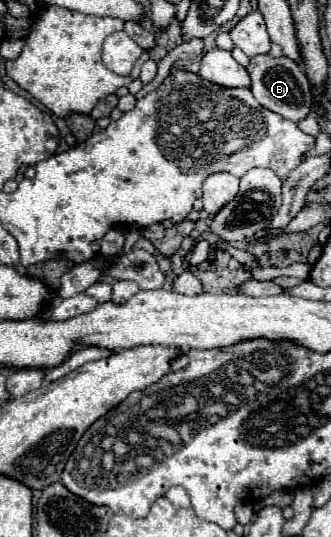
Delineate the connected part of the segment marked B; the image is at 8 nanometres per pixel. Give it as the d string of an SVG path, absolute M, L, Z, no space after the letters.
M260 54L250 60L250 66L246 70L252 78L252 94L264 108L268 108L292 122L300 122L312 112L314 96L310 90L310 80L294 60L290 60L286 56L272 58L268 54Z

